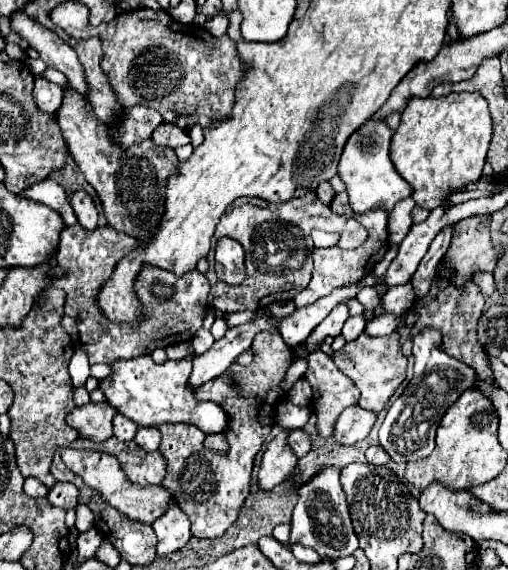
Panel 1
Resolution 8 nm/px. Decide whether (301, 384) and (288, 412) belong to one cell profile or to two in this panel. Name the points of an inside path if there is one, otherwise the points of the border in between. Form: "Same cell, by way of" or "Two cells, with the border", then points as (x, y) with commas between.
Two cells, with the border (286, 399), (292, 401), (292, 403), (294, 403), (295, 405), (300, 405), (301, 407), (310, 406)

